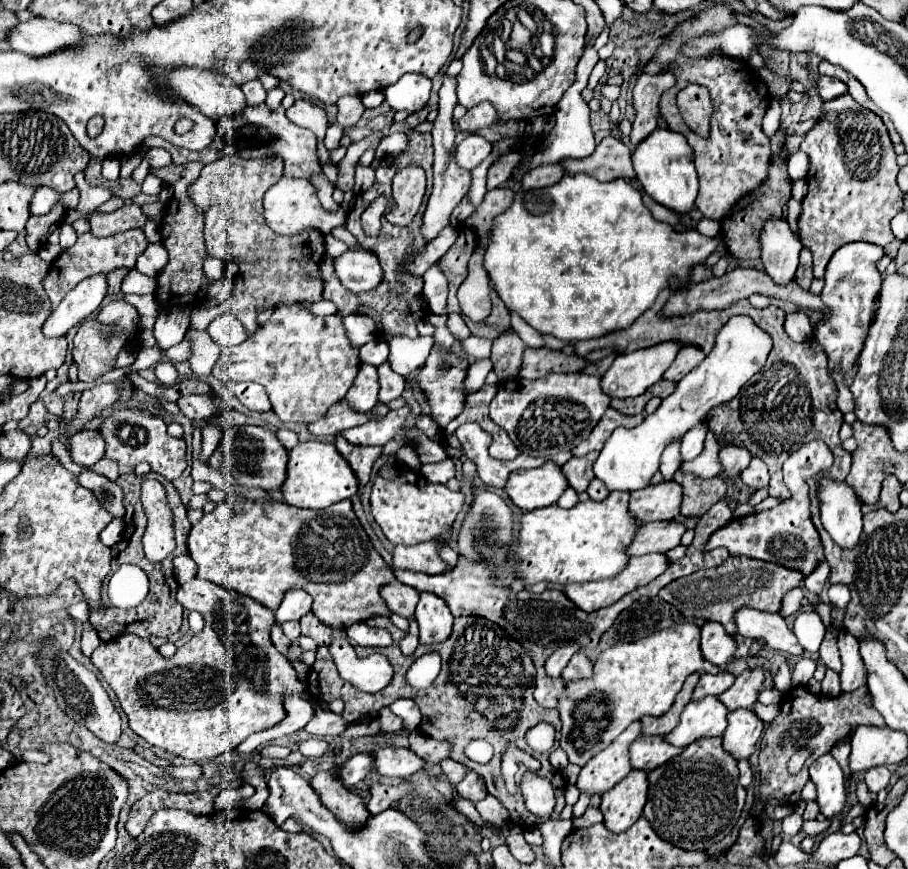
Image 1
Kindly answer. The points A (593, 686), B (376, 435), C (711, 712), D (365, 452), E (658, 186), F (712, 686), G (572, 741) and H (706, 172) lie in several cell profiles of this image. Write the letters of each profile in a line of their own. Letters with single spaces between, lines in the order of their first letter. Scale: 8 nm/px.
A G
B
C
D
E
F
H

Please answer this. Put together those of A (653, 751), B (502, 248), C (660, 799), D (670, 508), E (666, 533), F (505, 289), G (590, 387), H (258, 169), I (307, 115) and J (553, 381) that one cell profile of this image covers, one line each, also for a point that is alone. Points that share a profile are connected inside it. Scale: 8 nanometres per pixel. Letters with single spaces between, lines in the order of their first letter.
A
B F
C
D
E
G J
H
I

